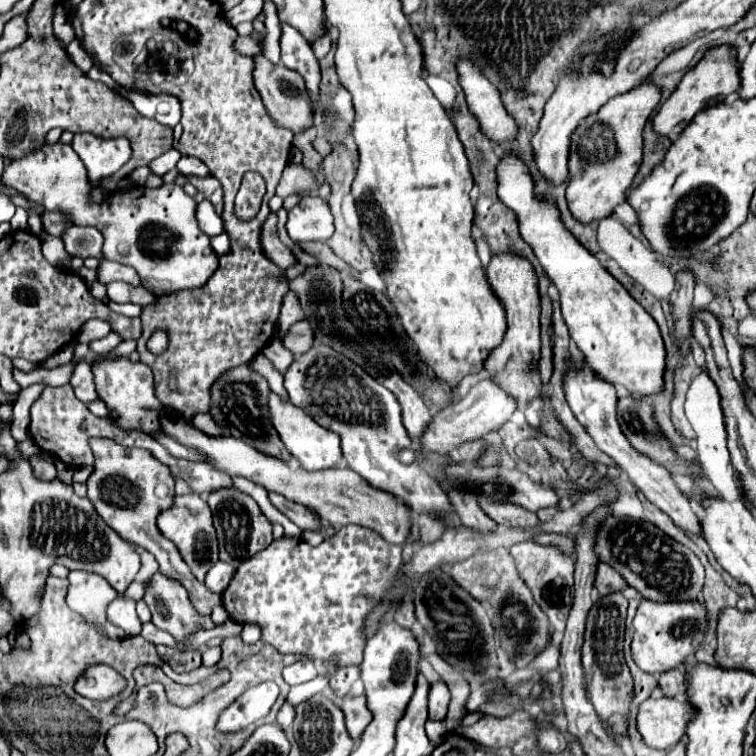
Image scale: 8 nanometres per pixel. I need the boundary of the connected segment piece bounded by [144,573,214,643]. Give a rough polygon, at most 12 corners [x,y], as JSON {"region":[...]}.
{"region":[[152,575],[144,601],[152,623],[178,643],[214,625],[188,591]]}

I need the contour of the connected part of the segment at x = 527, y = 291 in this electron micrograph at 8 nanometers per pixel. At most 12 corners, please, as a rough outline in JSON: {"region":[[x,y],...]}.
{"region":[[494,255],[486,279],[506,313],[484,369],[540,429],[540,297],[532,265]]}

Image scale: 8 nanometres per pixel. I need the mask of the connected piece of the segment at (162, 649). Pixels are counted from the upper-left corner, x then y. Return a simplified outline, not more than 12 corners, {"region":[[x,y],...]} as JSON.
{"region":[[168,645],[156,651],[176,673],[202,665],[200,651],[178,651]]}

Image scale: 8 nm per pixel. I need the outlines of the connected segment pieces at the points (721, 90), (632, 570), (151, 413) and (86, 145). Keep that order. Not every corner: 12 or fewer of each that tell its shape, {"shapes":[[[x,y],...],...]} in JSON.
{"shapes":[[[716,47],[652,119],[676,137],[694,115],[738,91],[736,53]],[[610,515],[598,561],[650,601],[694,601],[700,559],[650,521]],[[144,363],[92,365],[96,391],[124,431],[162,433],[162,403]],[[76,133],[72,149],[98,185],[132,155],[128,139]]]}

